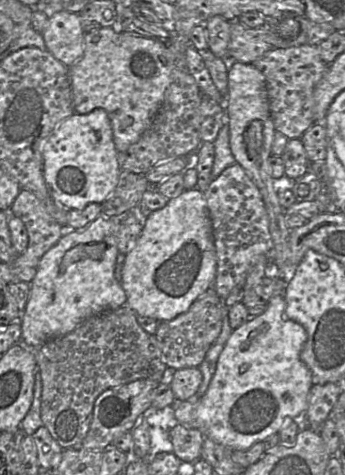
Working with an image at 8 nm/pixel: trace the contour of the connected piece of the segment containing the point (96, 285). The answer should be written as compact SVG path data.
M100 215L85 228L62 235L43 255L30 283L30 297L25 310L20 311L21 339L31 349L72 332L93 315L126 305L127 295L115 277L120 226L119 217Z

